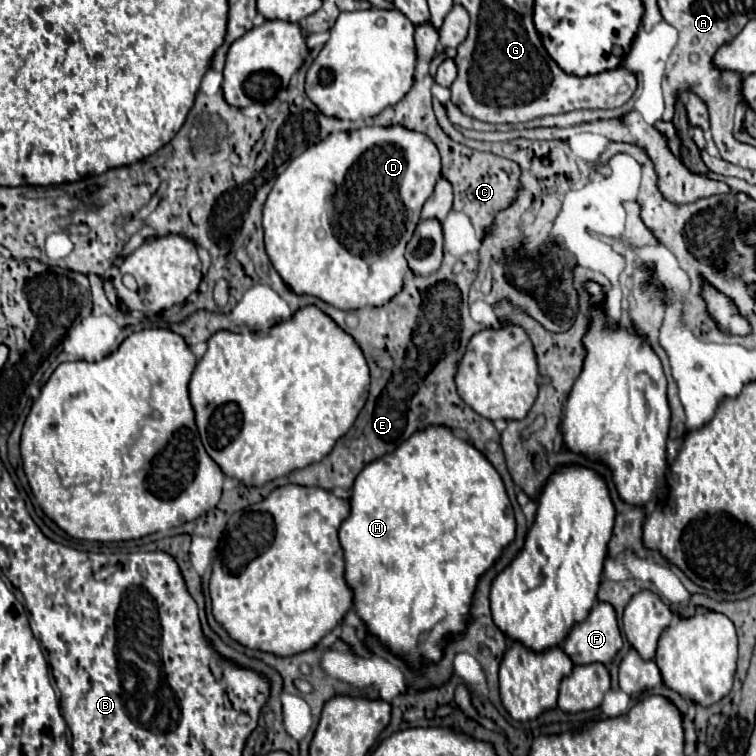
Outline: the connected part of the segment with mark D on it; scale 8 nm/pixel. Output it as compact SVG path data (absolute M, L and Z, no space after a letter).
M362 126L358 130L352 132L336 132L332 136L328 136L328 140L322 140L314 146L310 146L308 150L304 150L298 158L294 158L290 162L290 166L278 176L272 192L266 198L264 204L264 220L262 220L262 228L264 228L264 246L266 246L266 254L274 266L274 270L280 274L280 278L284 280L284 284L294 292L294 294L308 294L308 296L316 296L322 302L338 308L338 310L358 310L358 308L368 308L368 306L380 306L388 300L392 300L404 284L404 274L408 272L408 264L404 258L404 248L408 244L408 240L412 238L416 224L420 220L420 210L424 206L424 202L430 198L436 182L440 178L440 154L438 148L434 146L434 142L420 134L420 132L412 132L400 126L392 126L392 128L376 128L376 126Z

